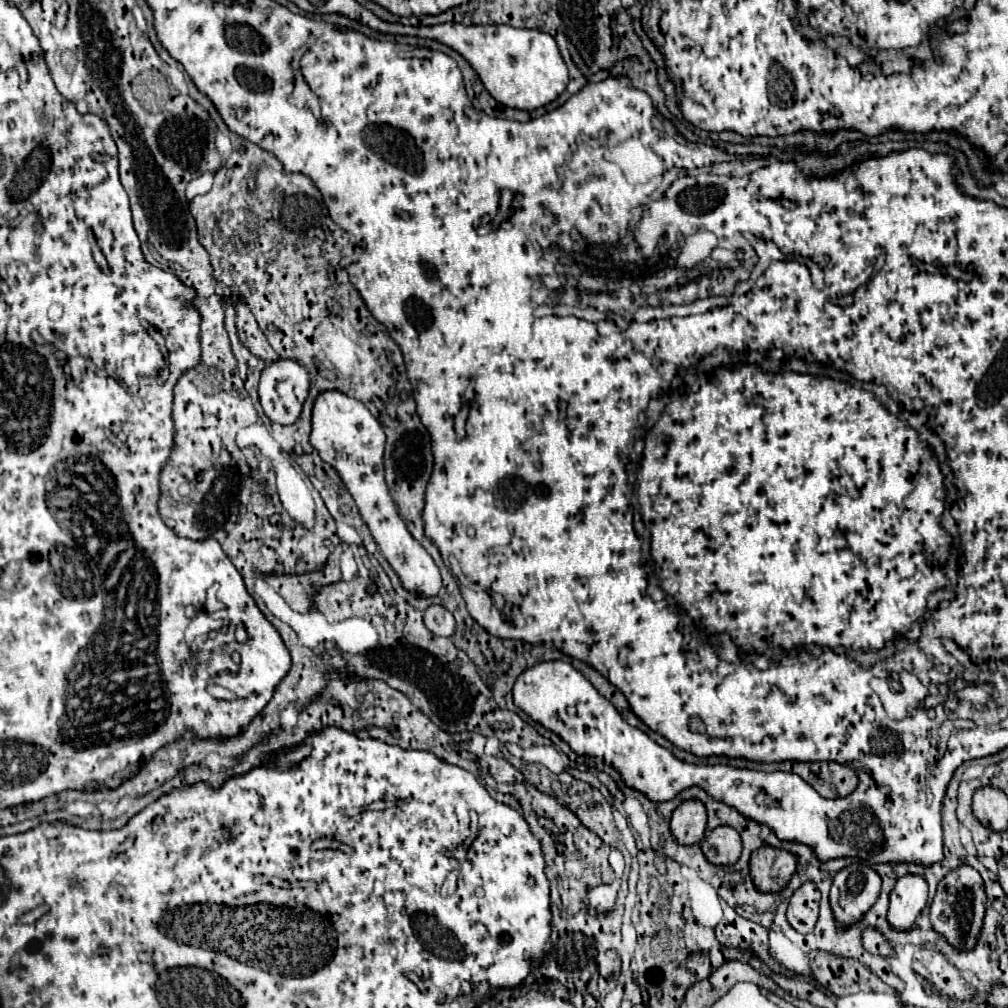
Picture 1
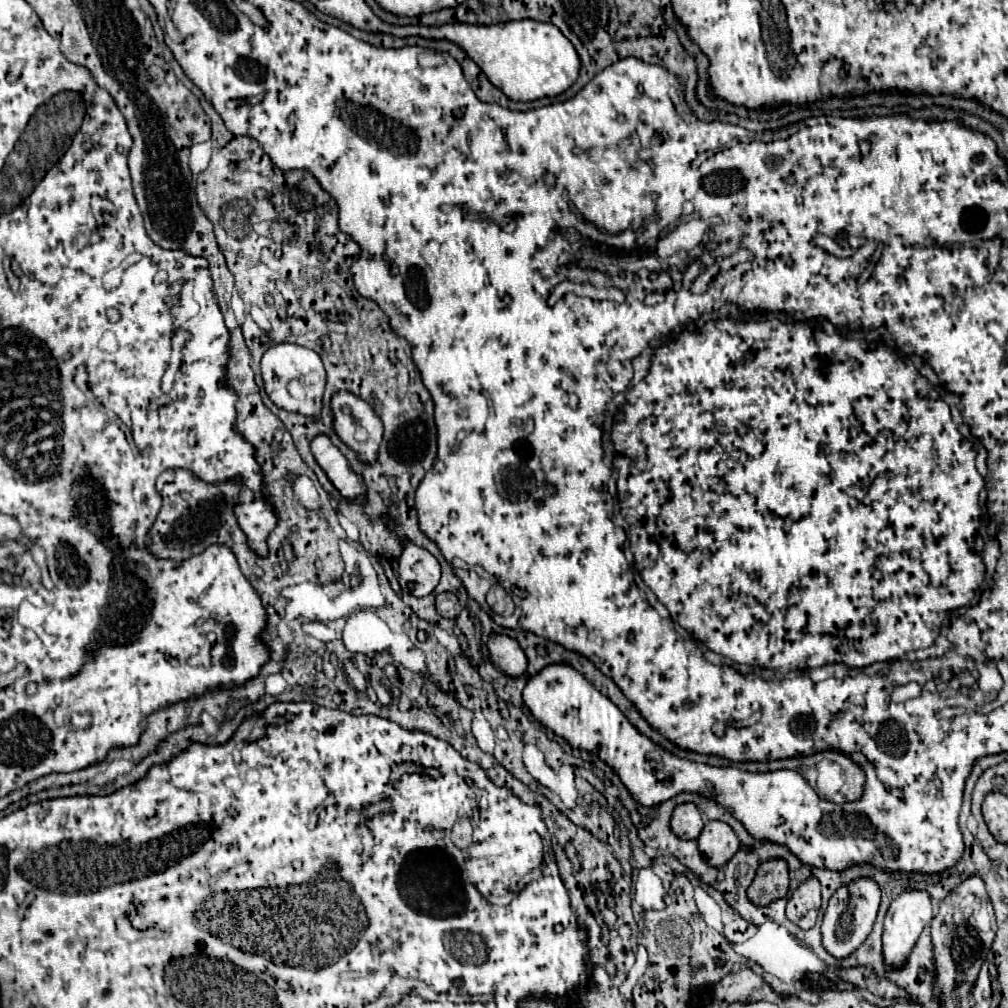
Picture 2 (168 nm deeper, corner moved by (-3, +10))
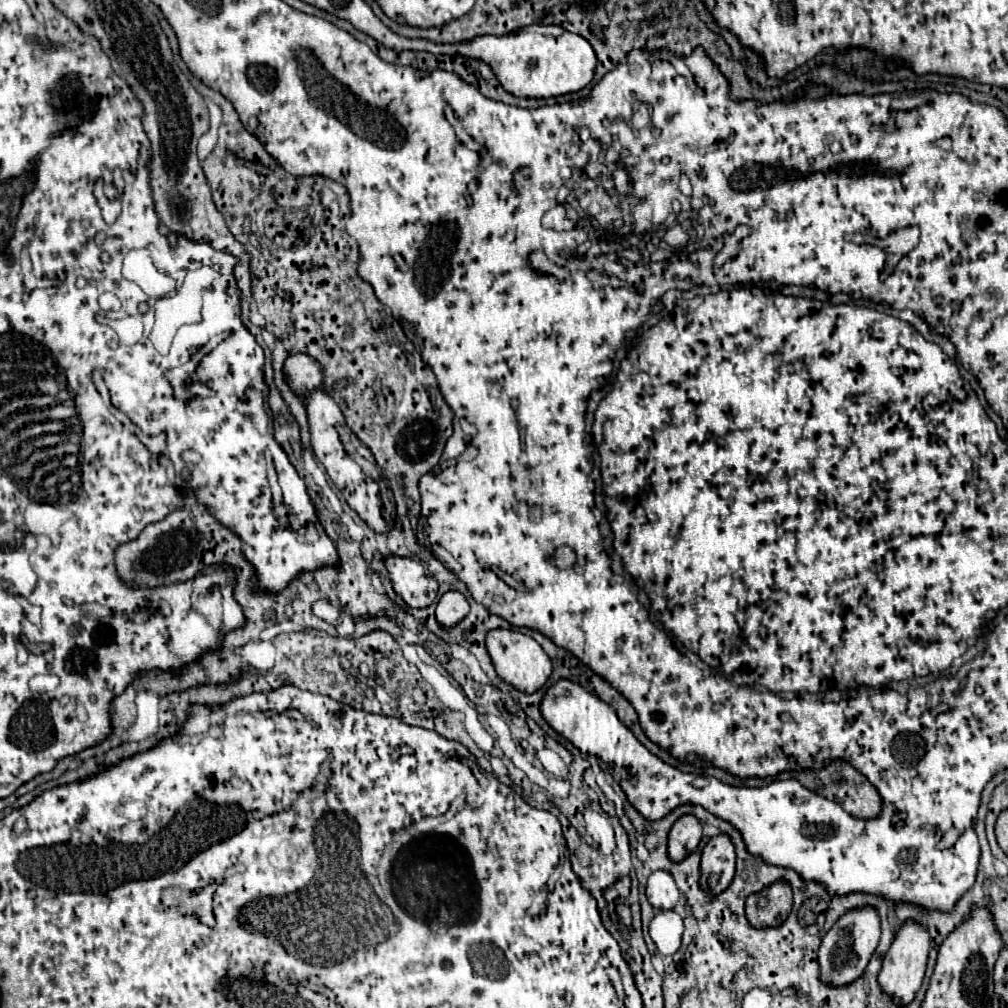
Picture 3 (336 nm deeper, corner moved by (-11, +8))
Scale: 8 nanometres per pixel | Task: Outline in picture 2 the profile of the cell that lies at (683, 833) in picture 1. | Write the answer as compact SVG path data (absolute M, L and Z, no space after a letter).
M685 802L679 804L673 810L673 818L671 818L671 830L683 838L683 840L691 840L697 838L703 830L703 818L699 808L693 802Z

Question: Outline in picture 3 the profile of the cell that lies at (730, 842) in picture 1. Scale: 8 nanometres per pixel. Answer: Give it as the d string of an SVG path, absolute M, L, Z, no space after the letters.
M727 834L713 836L703 848L699 884L705 892L717 896L731 884L735 874L735 846Z

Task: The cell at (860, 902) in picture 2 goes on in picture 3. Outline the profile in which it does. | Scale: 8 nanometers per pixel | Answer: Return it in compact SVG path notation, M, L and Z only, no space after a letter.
M863 908L863 910L851 910L851 912L843 914L821 940L819 956L817 956L819 980L825 986L841 988L841 986L849 986L857 978L861 978L871 956L873 956L873 952L875 952L875 948L877 948L879 934L881 934L879 914L875 910Z

